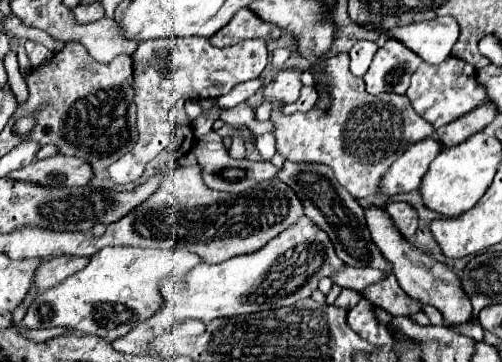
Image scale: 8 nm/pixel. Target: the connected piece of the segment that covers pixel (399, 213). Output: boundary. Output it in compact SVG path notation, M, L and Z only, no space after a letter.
M391 202L391 204L387 204L385 210L391 216L397 230L401 232L401 236L405 240L411 240L417 230L417 212L405 202Z

